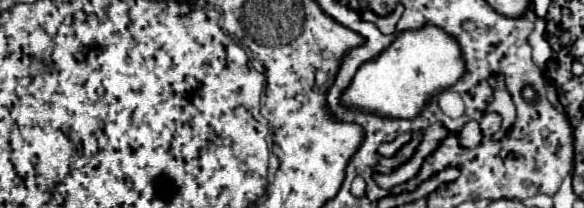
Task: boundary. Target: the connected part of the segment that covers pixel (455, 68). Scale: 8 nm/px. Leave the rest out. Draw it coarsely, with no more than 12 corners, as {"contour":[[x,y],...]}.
{"contour":[[425,23],[365,61],[341,103],[415,119],[465,73],[457,39]]}

